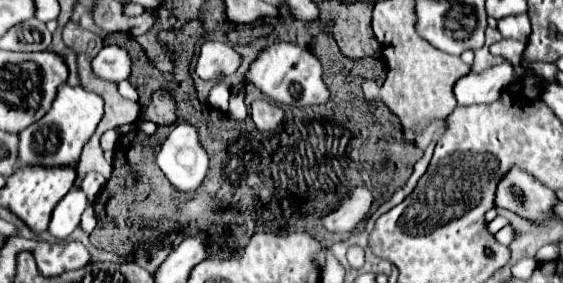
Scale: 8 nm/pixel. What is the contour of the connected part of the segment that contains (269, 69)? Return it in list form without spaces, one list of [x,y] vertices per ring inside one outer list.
[[[293,42],[271,44],[253,60],[245,78],[233,87],[227,111],[230,118],[244,120],[248,116],[244,102],[247,86],[255,86],[259,92],[263,92],[267,98],[271,98],[277,104],[287,104],[287,106],[297,106],[297,108],[327,104],[329,100],[329,90],[321,78],[321,62],[307,48],[301,48]]]

